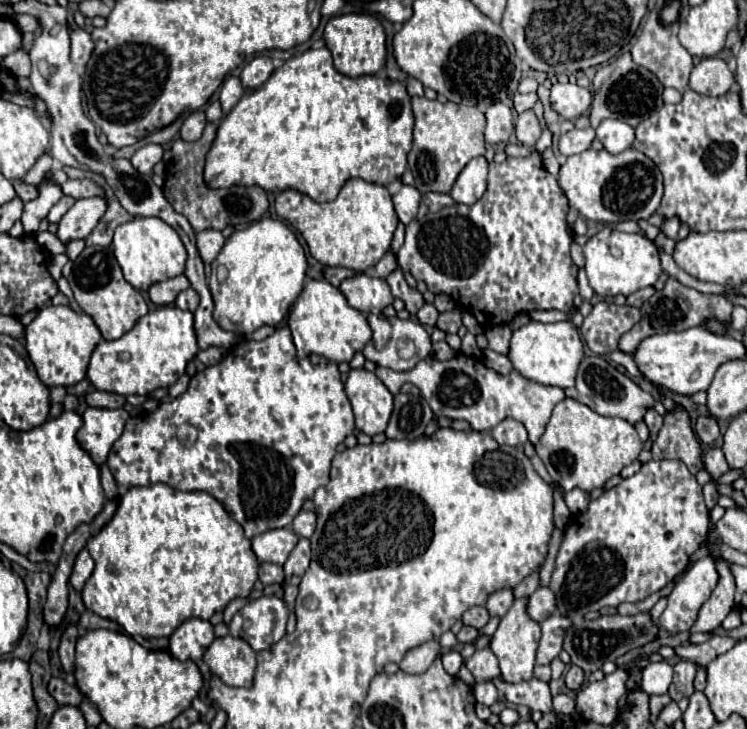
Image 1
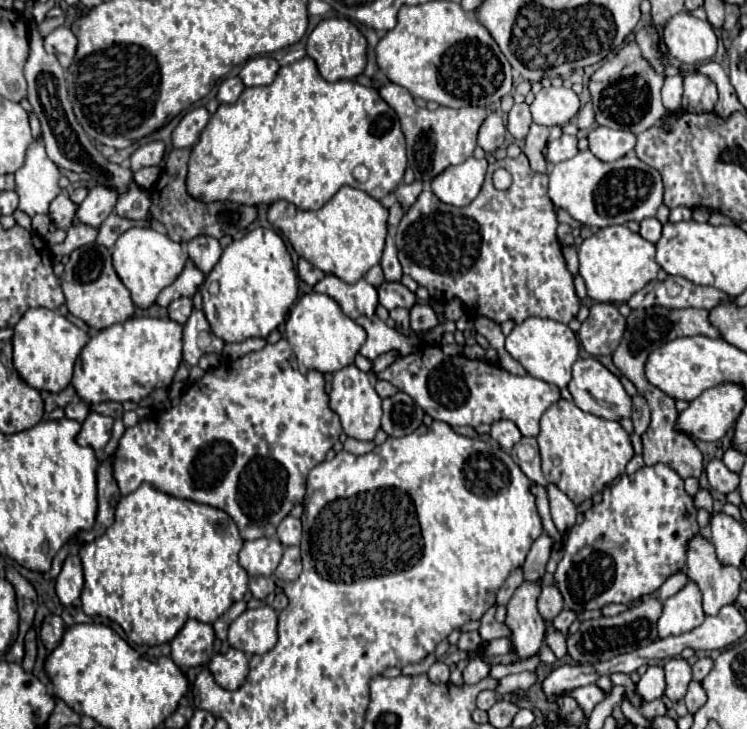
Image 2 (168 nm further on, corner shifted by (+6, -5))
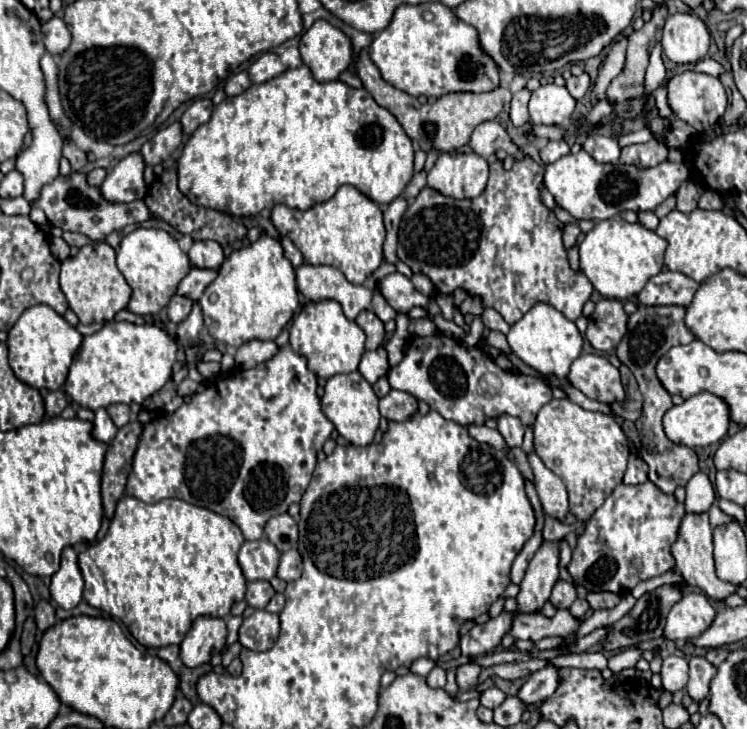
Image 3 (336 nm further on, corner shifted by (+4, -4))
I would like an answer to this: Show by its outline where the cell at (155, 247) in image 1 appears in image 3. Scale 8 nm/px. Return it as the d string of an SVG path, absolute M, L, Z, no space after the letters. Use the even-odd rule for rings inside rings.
M137 228L121 240L121 246L117 250L117 268L133 290L127 310L145 316L155 314L167 306L169 298L177 290L177 284L191 270L191 262L169 232L157 228Z

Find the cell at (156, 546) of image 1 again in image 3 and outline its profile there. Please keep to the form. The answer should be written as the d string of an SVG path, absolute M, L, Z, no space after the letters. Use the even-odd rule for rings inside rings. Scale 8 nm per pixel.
M123 496L117 502L117 510L105 538L79 552L79 568L85 580L83 598L93 608L119 618L127 628L131 628L129 632L133 638L147 648L181 644L195 618L225 618L231 612L231 606L245 598L247 580L237 562L237 552L243 542L245 538L241 530L227 516L207 508L193 506L179 498L145 504L133 496Z

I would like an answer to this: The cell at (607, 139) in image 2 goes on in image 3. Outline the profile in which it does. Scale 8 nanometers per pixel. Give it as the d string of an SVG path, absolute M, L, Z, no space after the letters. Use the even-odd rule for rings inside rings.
M591 132L587 140L583 142L583 150L591 154L597 162L609 162L615 164L621 154L621 146L613 136L603 136L597 132Z

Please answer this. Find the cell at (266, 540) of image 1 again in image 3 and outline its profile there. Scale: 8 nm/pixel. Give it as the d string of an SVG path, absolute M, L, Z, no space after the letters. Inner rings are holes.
M267 538L245 542L239 550L239 566L247 580L271 580L277 572L281 552Z

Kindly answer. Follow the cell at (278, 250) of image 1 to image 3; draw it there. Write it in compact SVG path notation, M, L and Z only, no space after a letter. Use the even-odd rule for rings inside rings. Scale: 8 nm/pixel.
M261 232L257 242L231 252L219 268L217 278L199 300L207 334L221 344L239 348L249 340L275 340L299 308L295 268L285 258L279 240Z

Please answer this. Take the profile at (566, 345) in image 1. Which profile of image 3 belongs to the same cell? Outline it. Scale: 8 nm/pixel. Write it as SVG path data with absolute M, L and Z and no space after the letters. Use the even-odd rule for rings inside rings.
M535 304L519 322L515 322L507 334L507 342L511 346L511 352L521 358L527 366L541 374L553 374L559 380L567 378L569 366L573 360L579 358L583 336L579 334L575 322L567 320L561 312L551 308L549 304Z

